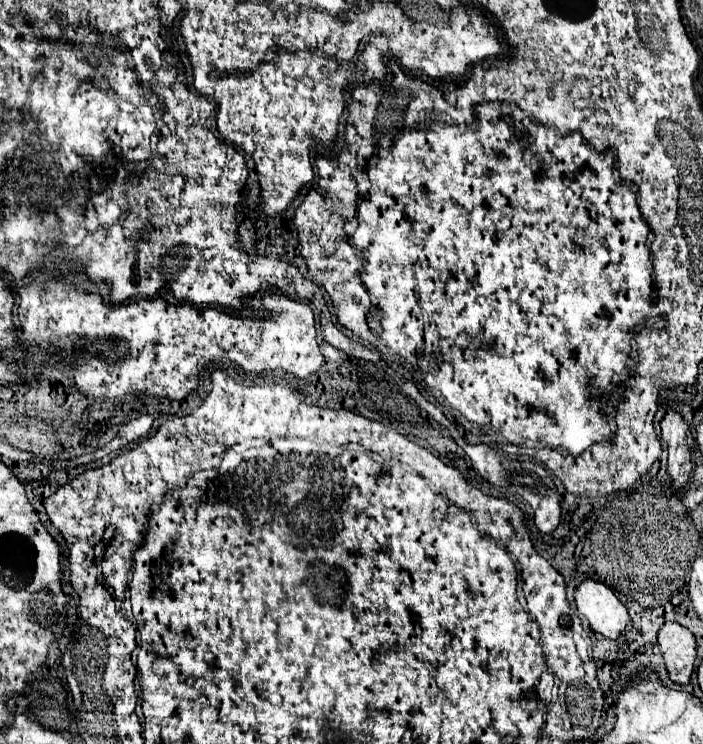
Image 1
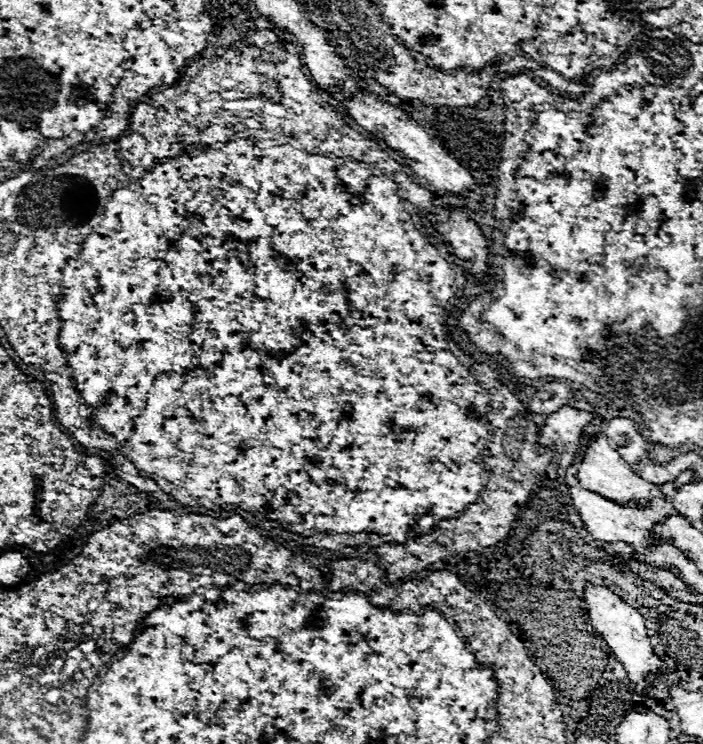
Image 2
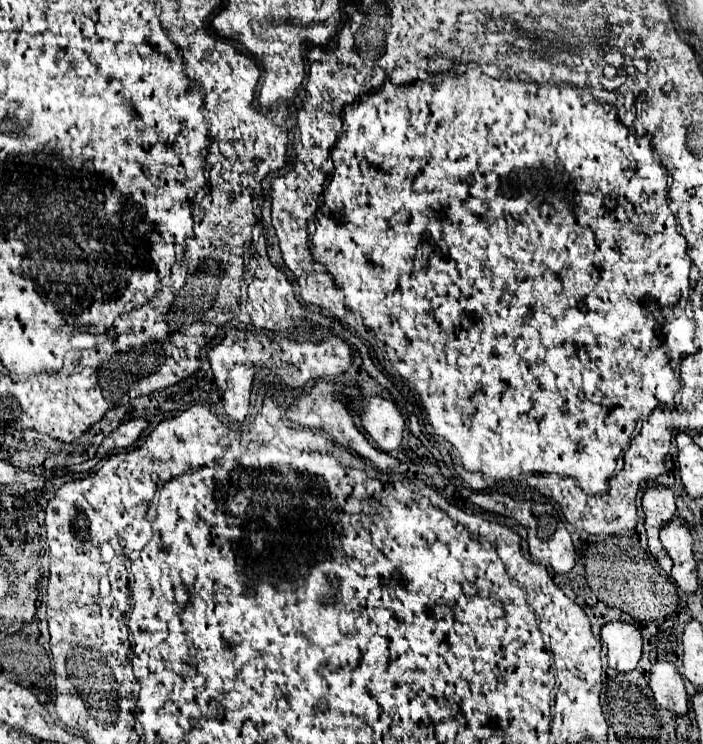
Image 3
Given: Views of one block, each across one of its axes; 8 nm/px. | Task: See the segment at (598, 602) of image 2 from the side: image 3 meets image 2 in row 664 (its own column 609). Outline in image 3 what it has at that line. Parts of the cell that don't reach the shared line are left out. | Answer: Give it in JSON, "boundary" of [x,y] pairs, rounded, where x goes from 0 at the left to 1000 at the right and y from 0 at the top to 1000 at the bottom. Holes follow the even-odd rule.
{"boundary":[[[868,836],[856,844],[856,863],[865,868],[865,892],[876,903],[896,903],[913,882],[913,855],[908,844],[888,836]]]}

